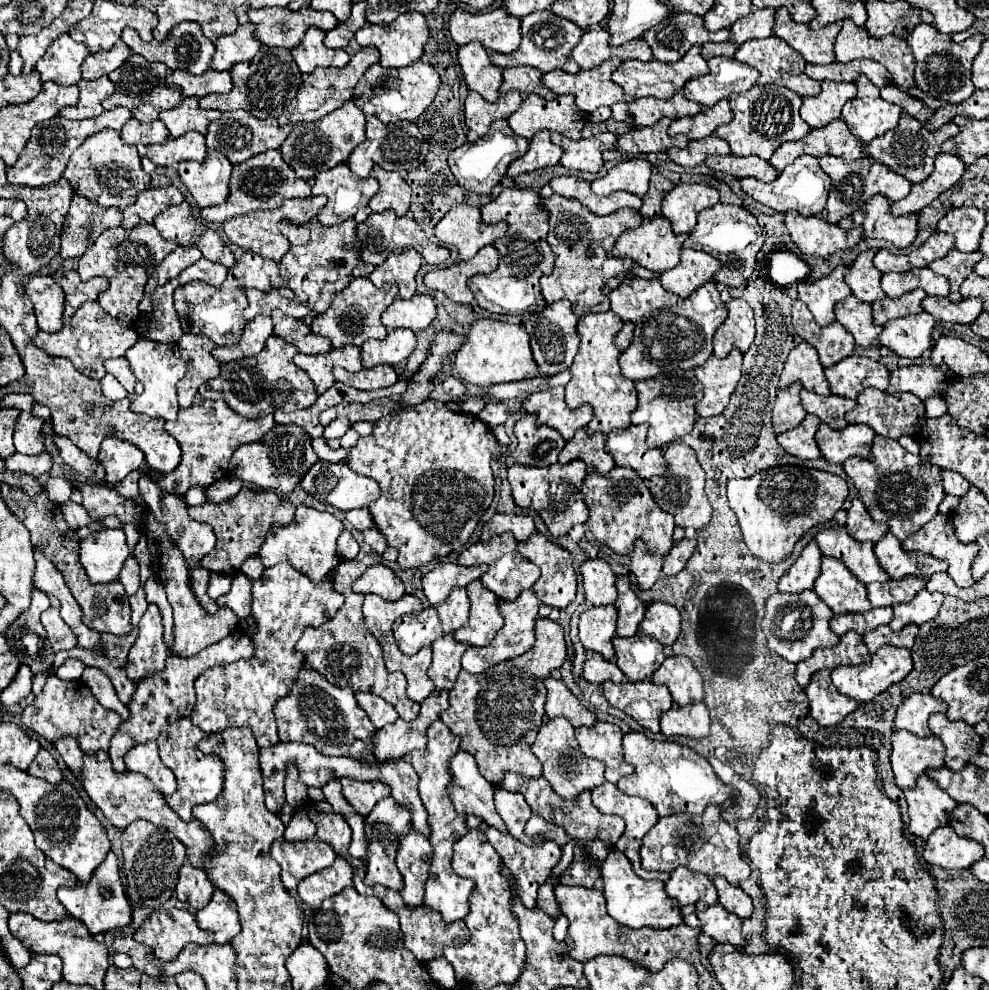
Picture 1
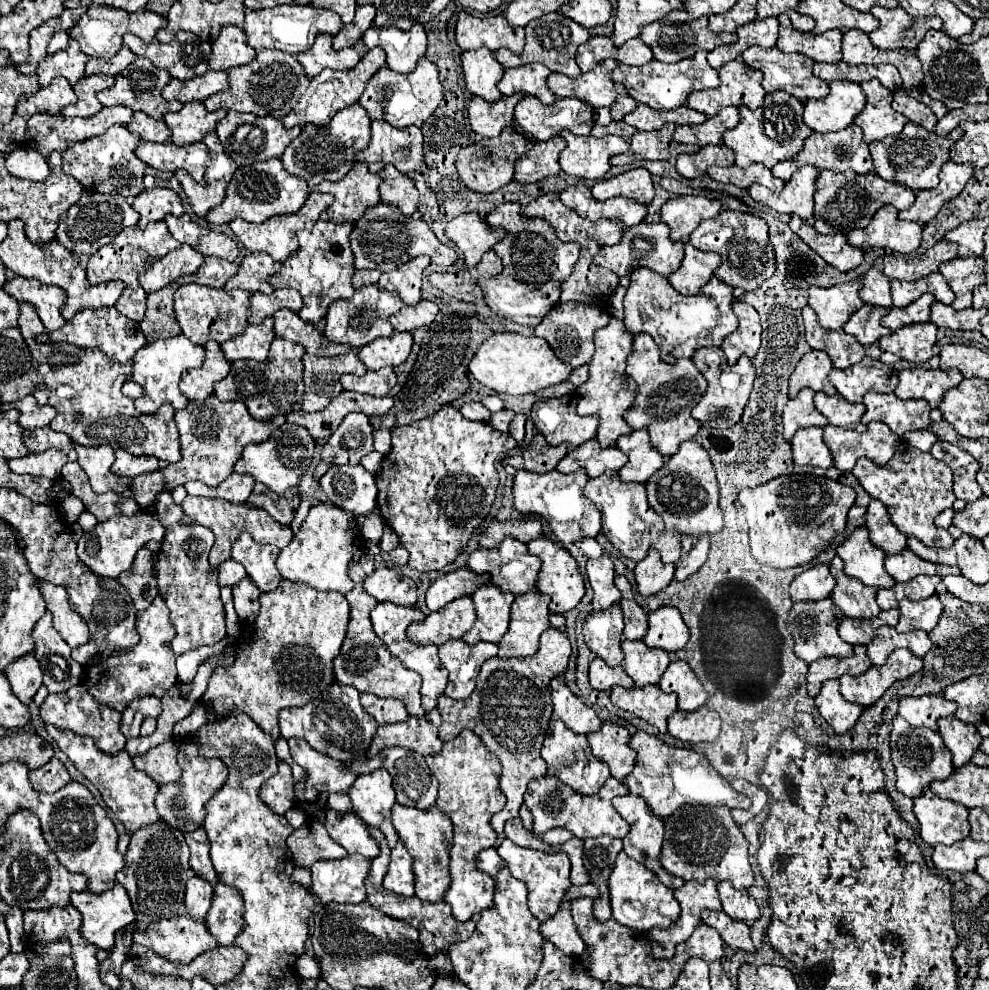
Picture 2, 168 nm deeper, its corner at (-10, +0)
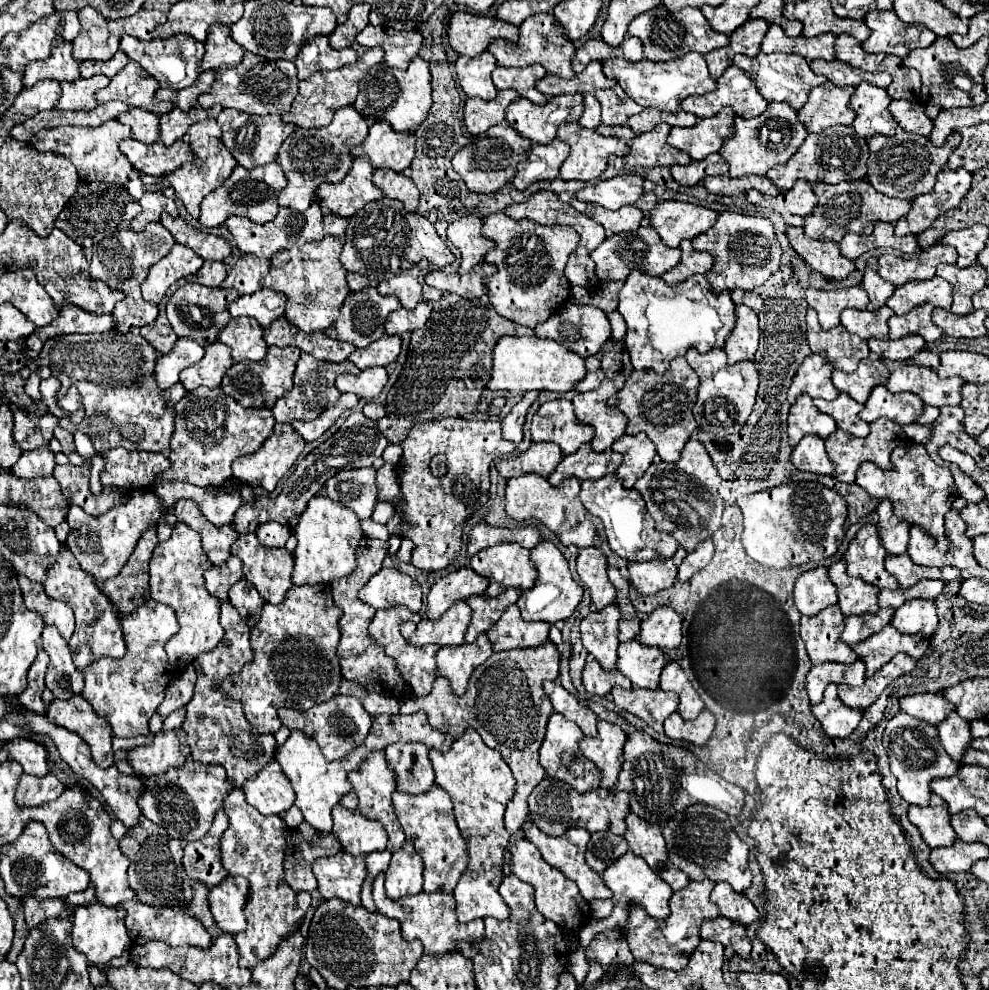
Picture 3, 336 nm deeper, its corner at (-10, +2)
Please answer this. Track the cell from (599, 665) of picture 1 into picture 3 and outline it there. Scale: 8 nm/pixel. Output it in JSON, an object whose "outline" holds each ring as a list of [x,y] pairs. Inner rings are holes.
{"outline":[[[591,660],[585,664],[583,668],[583,686],[589,694],[597,694],[597,696],[607,696],[613,688],[623,688],[629,690],[631,688],[631,680],[627,676],[623,676],[619,670],[611,670],[605,672],[597,660]]]}

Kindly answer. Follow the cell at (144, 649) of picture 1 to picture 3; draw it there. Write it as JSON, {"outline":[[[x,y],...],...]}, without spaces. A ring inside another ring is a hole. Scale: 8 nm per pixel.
{"outline":[[[149,600],[135,612],[121,618],[121,630],[127,644],[123,658],[101,658],[99,662],[81,670],[85,688],[81,696],[93,710],[111,724],[113,736],[133,738],[149,734],[149,718],[163,702],[165,690],[171,682],[171,666],[165,654],[167,640],[179,630],[175,610],[167,604]]]}

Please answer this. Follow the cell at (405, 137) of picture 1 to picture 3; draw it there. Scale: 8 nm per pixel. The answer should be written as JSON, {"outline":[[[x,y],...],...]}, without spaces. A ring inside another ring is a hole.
{"outline":[[[377,122],[377,128],[369,128],[369,136],[363,144],[351,150],[353,158],[361,154],[369,156],[375,170],[391,168],[395,172],[403,172],[413,160],[415,136],[411,132],[395,132],[387,122]]]}

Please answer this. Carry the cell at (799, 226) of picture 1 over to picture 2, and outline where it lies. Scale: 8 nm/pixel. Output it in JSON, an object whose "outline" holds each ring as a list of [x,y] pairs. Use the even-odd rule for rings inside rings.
{"outline":[[[791,216],[789,226],[805,244],[809,244],[813,252],[817,252],[827,264],[835,266],[841,272],[853,270],[863,262],[863,250],[851,246],[843,234],[823,236],[815,232],[813,226],[801,220],[799,216]]]}

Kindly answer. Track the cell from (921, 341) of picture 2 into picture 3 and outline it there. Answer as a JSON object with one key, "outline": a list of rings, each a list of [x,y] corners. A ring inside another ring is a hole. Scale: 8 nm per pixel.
{"outline":[[[905,336],[901,340],[877,340],[877,338],[869,338],[867,340],[869,350],[875,352],[881,358],[887,360],[909,360],[913,358],[919,350],[923,350],[925,342],[921,336]]]}

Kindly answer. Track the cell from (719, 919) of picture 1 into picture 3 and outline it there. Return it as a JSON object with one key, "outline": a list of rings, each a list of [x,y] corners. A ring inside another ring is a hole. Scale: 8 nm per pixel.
{"outline":[[[719,916],[715,920],[705,920],[701,924],[699,936],[701,936],[701,940],[719,942],[725,948],[733,948],[733,952],[739,954],[741,958],[749,958],[749,954],[751,954],[751,942],[747,938],[745,926],[739,922],[727,920],[723,916]]]}

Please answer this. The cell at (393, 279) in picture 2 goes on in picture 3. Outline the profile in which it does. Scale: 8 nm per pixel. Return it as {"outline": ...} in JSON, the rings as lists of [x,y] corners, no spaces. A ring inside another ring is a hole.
{"outline":[[[413,268],[413,270],[405,270],[403,274],[399,276],[393,276],[391,280],[385,280],[385,282],[379,282],[377,290],[381,294],[389,294],[389,296],[395,296],[399,298],[401,306],[403,308],[415,308],[421,300],[421,284],[417,280],[417,274],[419,270]]]}

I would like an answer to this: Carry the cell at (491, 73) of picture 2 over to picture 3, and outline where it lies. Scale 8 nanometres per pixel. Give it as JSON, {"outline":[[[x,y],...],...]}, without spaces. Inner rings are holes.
{"outline":[[[485,50],[475,58],[459,56],[455,62],[457,78],[467,96],[477,96],[483,100],[493,100],[497,96],[497,88],[491,82],[491,72],[497,66],[495,58]]]}

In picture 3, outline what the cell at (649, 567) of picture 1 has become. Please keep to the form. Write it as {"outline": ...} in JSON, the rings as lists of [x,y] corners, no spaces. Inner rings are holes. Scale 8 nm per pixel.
{"outline":[[[649,560],[649,562],[629,562],[631,586],[641,594],[655,594],[659,590],[671,588],[677,578],[677,566],[673,560]]]}

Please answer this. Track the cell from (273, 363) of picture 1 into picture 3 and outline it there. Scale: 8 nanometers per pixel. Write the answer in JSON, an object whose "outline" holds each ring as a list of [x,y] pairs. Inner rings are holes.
{"outline":[[[271,346],[267,350],[267,356],[259,362],[237,362],[237,364],[233,364],[225,374],[221,388],[227,396],[231,396],[235,402],[239,402],[243,406],[273,408],[277,398],[281,398],[287,390],[291,390],[293,372],[295,372],[295,364],[299,360],[299,354],[301,354],[299,348],[293,348],[293,346],[287,346],[287,348]]]}

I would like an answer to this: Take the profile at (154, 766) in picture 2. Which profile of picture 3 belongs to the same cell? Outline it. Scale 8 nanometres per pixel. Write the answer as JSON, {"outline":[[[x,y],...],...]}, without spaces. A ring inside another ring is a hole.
{"outline":[[[181,728],[157,732],[149,744],[129,750],[131,766],[141,776],[155,776],[167,772],[171,766],[183,766],[187,756],[187,734]]]}

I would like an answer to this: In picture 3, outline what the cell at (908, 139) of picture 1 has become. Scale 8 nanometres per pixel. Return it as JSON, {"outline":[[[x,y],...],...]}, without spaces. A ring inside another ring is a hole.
{"outline":[[[897,130],[893,136],[881,136],[875,134],[869,138],[869,160],[867,160],[867,180],[869,184],[891,198],[903,198],[903,200],[915,200],[921,194],[927,194],[935,186],[937,172],[943,170],[947,164],[949,154],[959,146],[961,134],[953,132],[947,136],[943,146],[933,146],[933,142],[927,136],[911,134],[905,130]]]}

